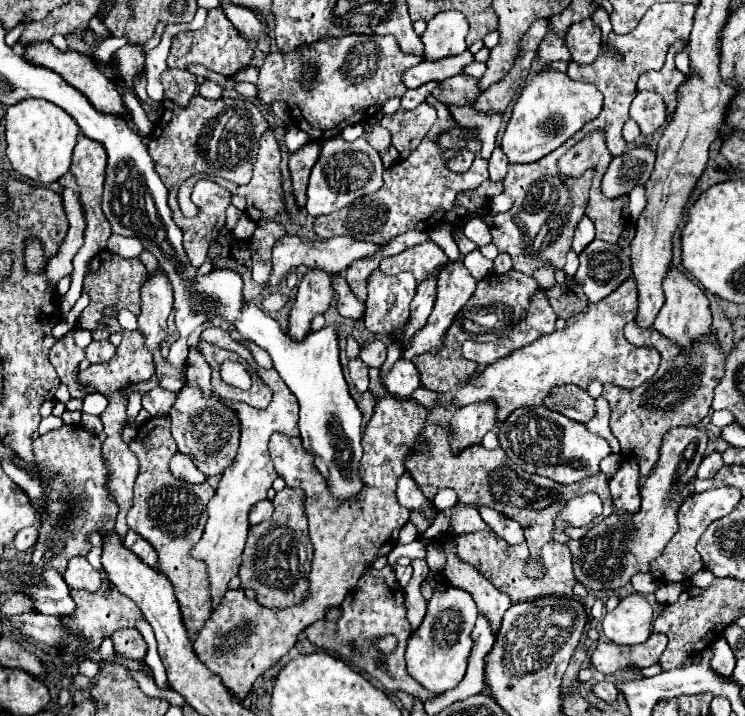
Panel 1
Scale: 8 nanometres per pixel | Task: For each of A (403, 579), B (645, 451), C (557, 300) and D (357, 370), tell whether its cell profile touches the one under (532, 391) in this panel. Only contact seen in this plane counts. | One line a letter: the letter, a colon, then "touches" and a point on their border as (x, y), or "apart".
A: apart
B: touches (636, 345)
C: touches (578, 312)
D: apart

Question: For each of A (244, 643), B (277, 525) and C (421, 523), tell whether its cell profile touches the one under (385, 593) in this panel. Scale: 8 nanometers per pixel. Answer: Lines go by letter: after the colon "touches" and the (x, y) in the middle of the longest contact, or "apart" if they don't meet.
A: touches (355, 586)
B: apart
C: apart

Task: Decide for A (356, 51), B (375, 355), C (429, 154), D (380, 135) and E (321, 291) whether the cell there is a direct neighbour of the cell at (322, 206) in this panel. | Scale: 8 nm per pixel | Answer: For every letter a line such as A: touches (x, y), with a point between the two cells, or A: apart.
A: touches (329, 137)
B: apart
C: touches (355, 199)
D: touches (371, 145)
E: apart

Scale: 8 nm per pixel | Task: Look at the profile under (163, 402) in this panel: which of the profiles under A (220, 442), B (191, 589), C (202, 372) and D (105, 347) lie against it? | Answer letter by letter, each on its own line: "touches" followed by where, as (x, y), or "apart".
A: touches (173, 404)
B: touches (159, 415)
C: apart
D: apart

